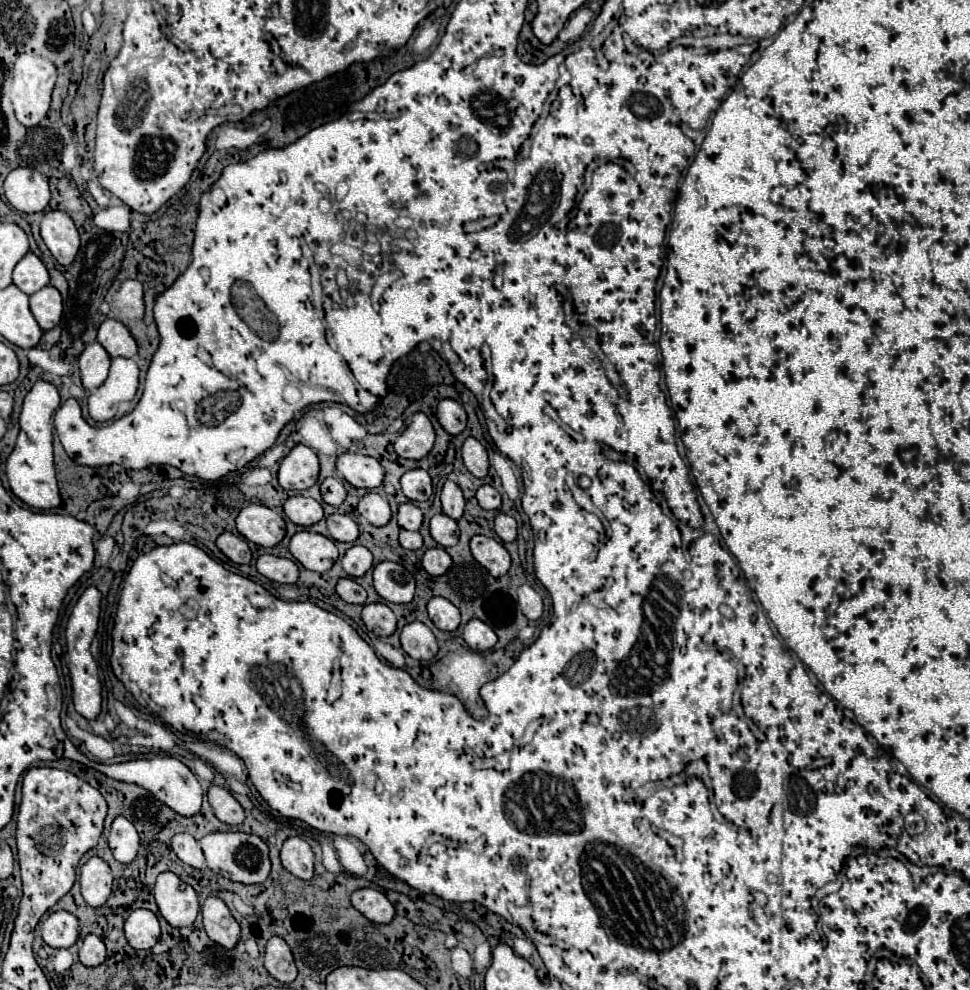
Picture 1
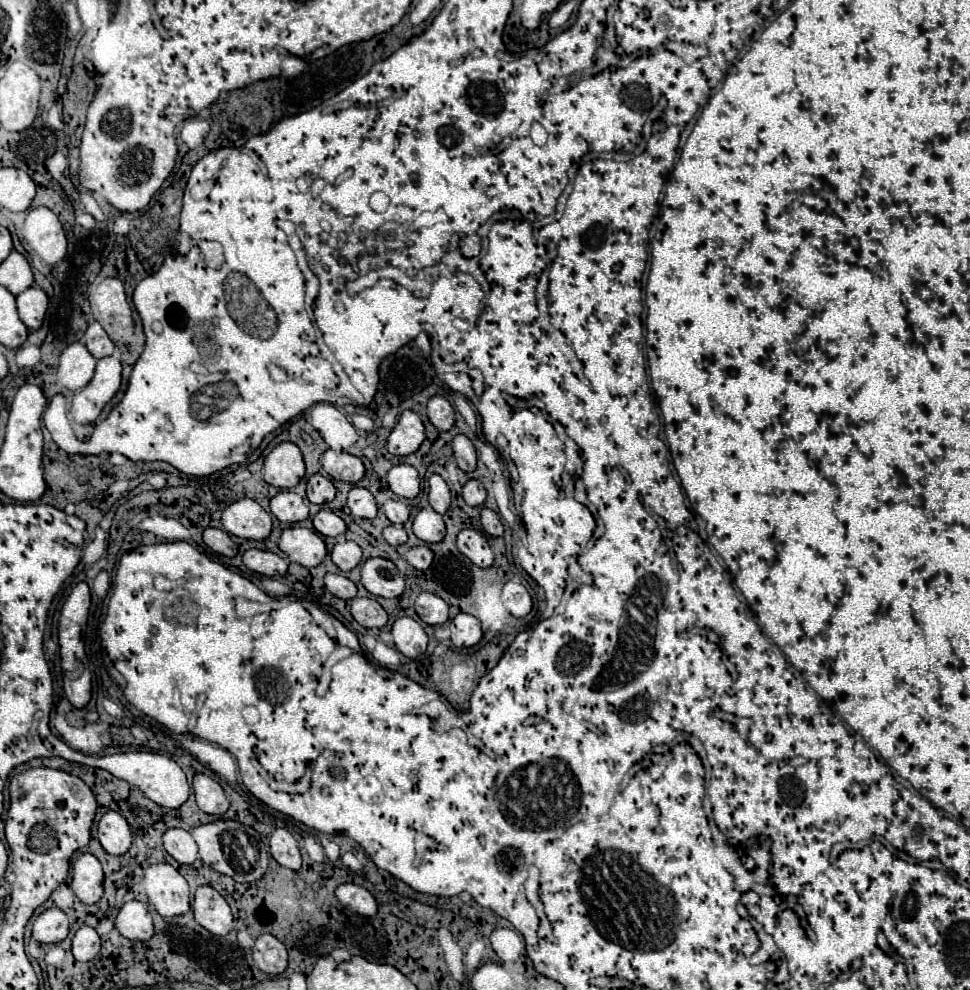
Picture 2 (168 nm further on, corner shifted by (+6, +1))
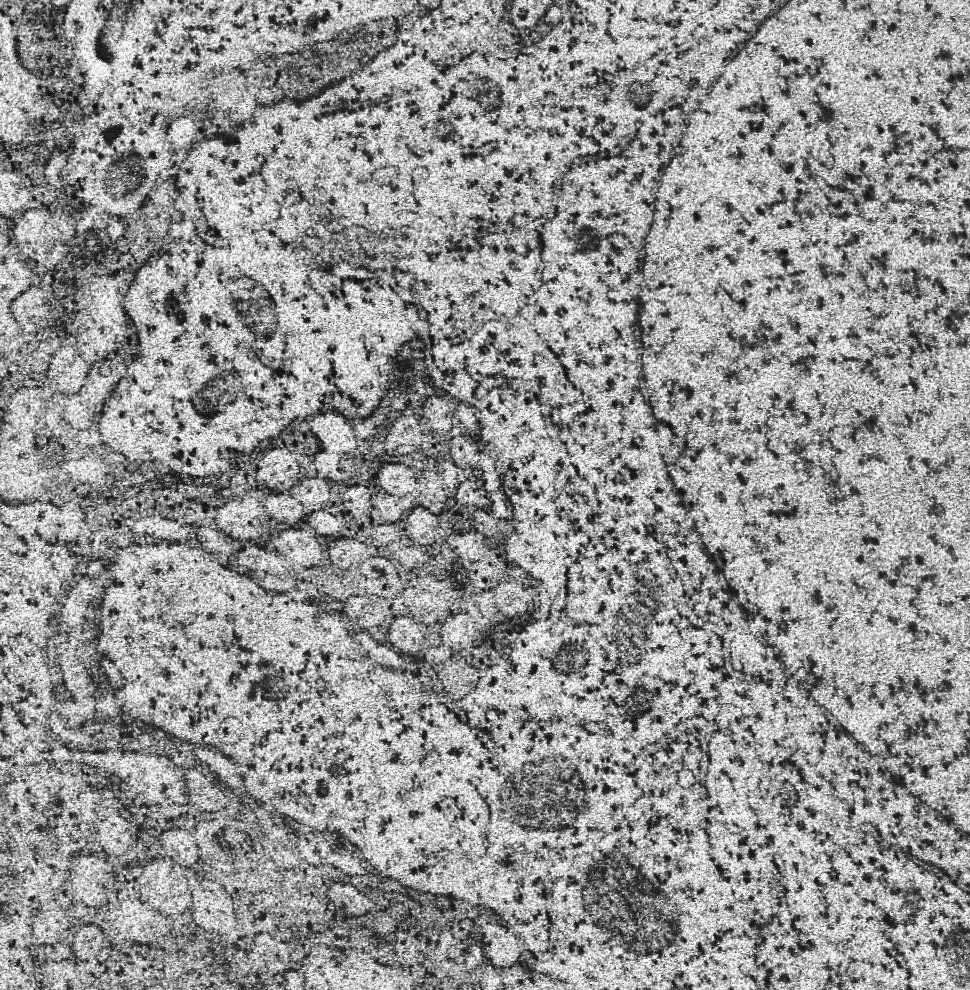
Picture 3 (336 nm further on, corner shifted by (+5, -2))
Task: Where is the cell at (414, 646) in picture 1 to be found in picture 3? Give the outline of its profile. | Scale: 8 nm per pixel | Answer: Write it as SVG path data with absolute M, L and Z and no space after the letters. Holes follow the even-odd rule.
M399 616L389 626L387 638L389 638L389 644L393 648L397 648L399 652L409 654L409 656L415 656L415 654L419 654L419 650L423 646L425 634L423 634L423 630L411 618Z

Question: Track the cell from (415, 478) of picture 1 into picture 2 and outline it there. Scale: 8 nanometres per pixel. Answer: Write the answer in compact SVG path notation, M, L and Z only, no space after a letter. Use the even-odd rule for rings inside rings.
M394 465L388 471L390 491L404 499L414 499L420 493L420 477L412 465Z

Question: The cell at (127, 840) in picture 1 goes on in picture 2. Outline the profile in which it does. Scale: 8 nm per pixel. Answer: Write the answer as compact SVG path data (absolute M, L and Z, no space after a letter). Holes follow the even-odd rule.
M106 811L98 823L98 839L106 853L124 855L132 843L130 825L116 811Z

